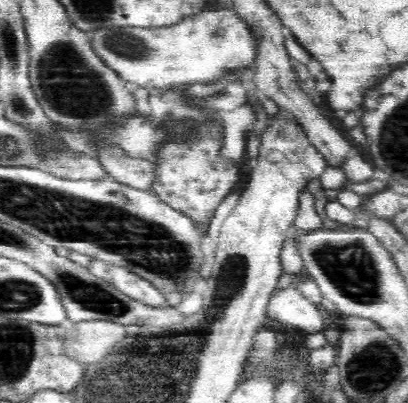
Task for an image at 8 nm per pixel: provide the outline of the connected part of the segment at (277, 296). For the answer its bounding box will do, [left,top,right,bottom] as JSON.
[266,288,326,334]

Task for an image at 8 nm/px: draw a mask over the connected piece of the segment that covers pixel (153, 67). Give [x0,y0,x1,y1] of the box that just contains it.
[91,3,258,88]

